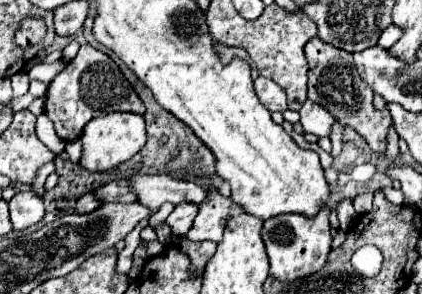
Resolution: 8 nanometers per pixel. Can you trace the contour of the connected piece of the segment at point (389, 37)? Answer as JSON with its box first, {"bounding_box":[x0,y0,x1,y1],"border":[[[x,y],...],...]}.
{"bounding_box":[378,26,402,48],"border":[[[390,26],[390,28],[386,28],[384,32],[382,32],[382,36],[380,36],[380,40],[378,40],[378,44],[380,46],[386,46],[386,48],[390,48],[390,46],[394,46],[394,42],[398,42],[398,38],[402,36],[402,30],[398,30],[398,26]]]}

